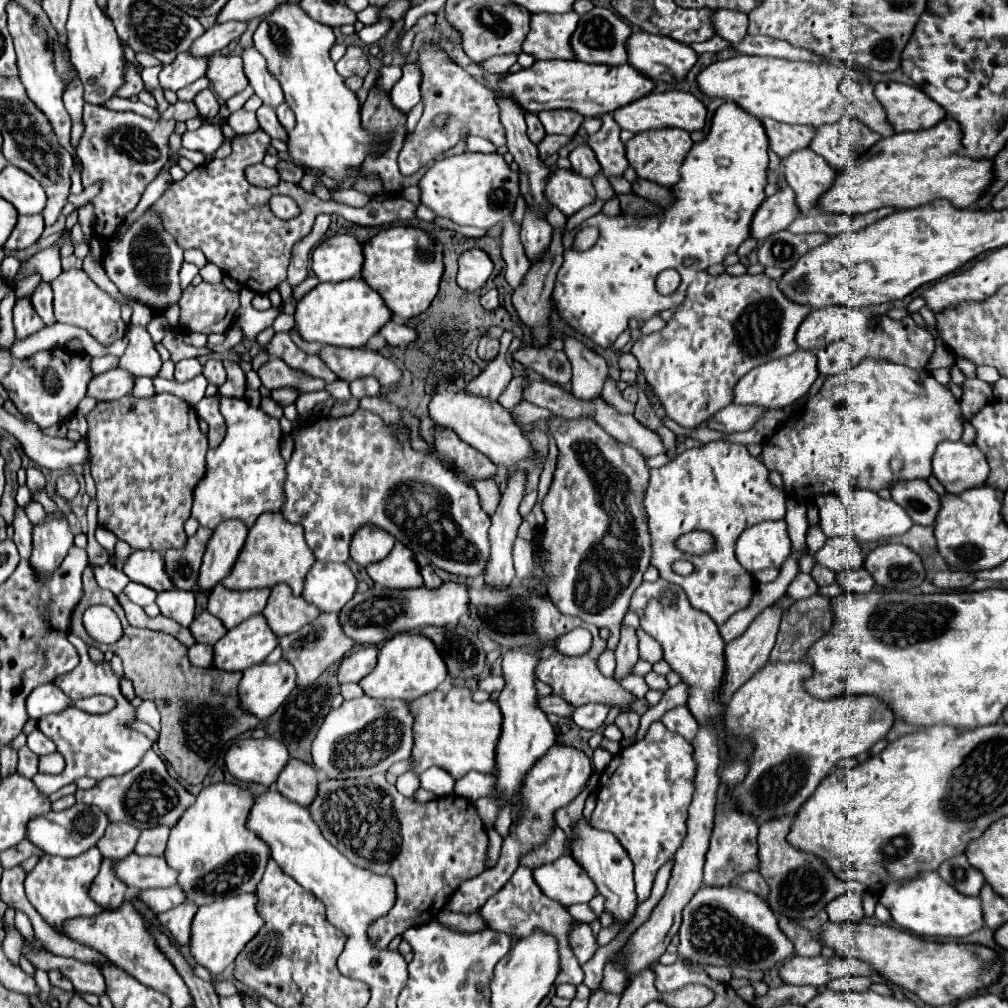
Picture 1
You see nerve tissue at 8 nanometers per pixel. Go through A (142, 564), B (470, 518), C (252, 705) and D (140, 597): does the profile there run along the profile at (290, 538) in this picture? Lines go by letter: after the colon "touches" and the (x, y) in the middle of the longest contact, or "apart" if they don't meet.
A: apart
B: touches (303, 533)
C: apart
D: apart

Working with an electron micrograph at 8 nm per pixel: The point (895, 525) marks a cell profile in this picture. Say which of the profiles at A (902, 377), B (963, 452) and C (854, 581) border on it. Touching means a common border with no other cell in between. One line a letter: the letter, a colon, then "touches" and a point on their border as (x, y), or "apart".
A: touches (868, 489)
B: apart
C: apart

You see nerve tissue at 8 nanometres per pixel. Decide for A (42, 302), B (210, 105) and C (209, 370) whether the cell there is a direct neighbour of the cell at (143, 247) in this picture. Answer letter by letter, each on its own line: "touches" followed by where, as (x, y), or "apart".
A: apart
B: apart
C: apart

